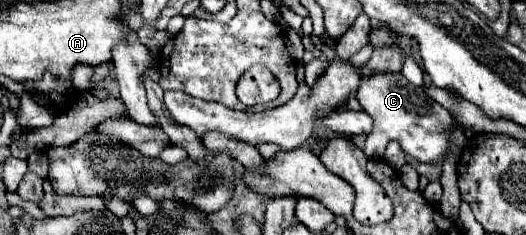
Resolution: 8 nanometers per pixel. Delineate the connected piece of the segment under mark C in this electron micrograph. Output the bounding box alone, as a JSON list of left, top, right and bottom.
[357,74,467,162]

